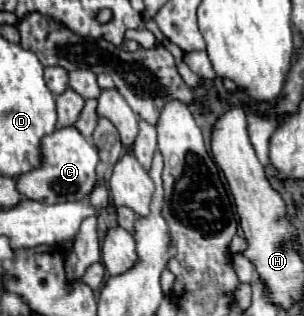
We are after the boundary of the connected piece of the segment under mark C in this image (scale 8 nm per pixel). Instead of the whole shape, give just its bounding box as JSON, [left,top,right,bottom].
[16,126,100,204]

